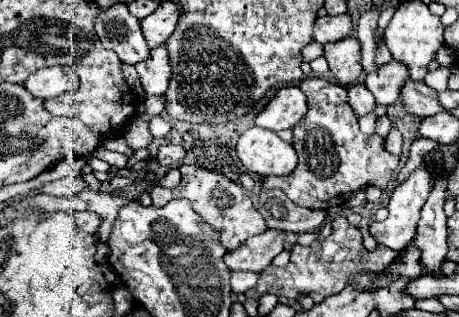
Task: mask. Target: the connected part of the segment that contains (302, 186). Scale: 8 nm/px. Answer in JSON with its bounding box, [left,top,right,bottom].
[265,78,399,210]

